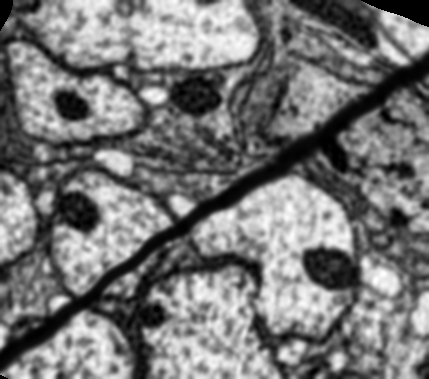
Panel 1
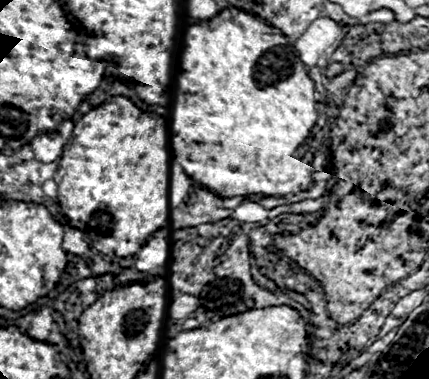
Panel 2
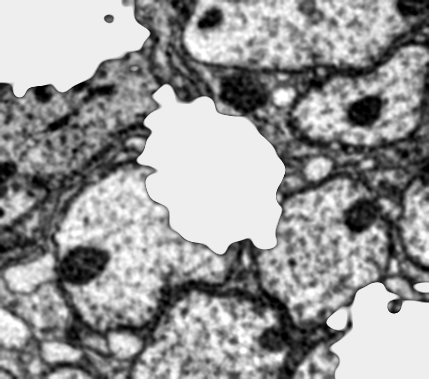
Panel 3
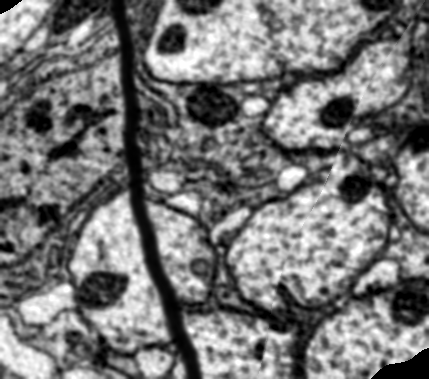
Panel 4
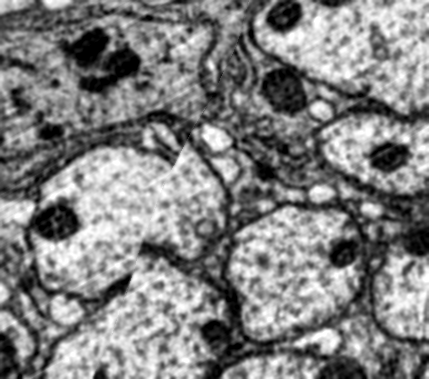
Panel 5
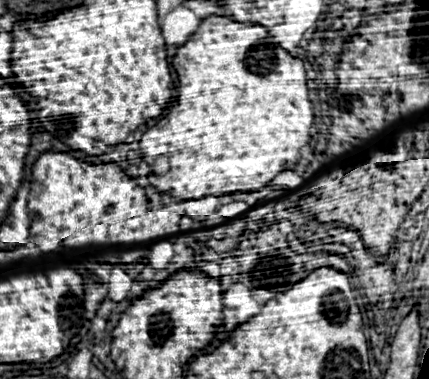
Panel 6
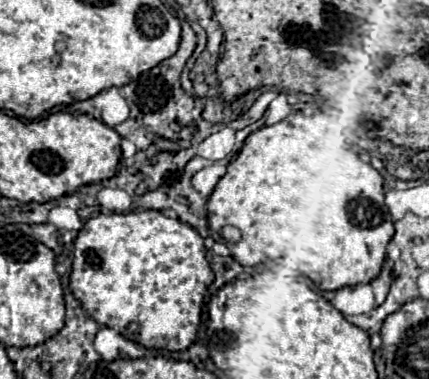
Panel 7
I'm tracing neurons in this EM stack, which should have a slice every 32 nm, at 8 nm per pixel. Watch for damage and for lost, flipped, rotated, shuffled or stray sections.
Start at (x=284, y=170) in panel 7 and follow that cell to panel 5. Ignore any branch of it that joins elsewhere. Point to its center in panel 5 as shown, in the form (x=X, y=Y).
(x=116, y=213)

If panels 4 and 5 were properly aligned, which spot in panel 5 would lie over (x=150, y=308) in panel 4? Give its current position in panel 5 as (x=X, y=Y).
(x=88, y=261)

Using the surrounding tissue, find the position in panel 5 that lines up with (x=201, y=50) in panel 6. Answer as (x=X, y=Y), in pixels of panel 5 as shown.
(x=77, y=277)

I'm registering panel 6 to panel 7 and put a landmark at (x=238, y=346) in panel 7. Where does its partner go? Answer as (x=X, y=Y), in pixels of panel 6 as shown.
(x=66, y=112)

